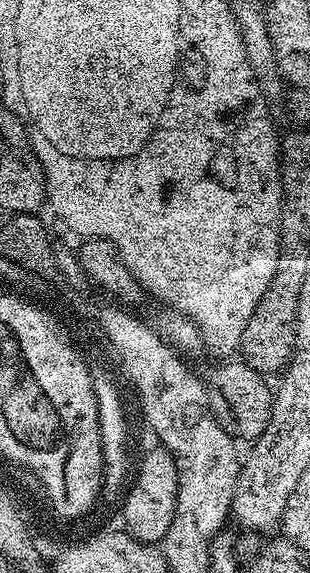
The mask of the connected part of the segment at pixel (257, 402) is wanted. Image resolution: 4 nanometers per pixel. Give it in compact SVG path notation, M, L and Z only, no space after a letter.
M232 360L221 361L224 363L212 375L207 375L208 403L214 412L214 420L218 420L218 424L233 440L255 440L270 420L273 387L265 375L254 372L254 368L247 366L243 360L228 361Z

